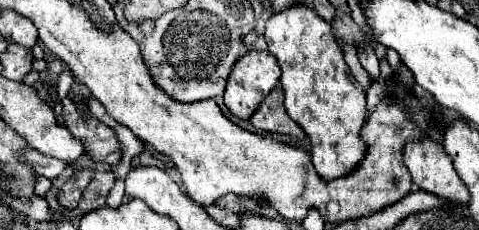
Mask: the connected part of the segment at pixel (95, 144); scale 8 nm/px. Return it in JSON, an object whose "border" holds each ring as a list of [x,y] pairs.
{"border":[[[65,67],[63,73],[59,75],[57,83],[57,93],[63,103],[63,119],[65,127],[77,137],[79,141],[85,141],[85,151],[91,155],[93,161],[103,161],[109,165],[117,165],[121,161],[121,145],[107,125],[103,125],[99,119],[89,115],[87,119],[81,117],[77,111],[75,103],[67,97],[67,86],[72,86],[74,78],[70,75],[69,69]]]}

